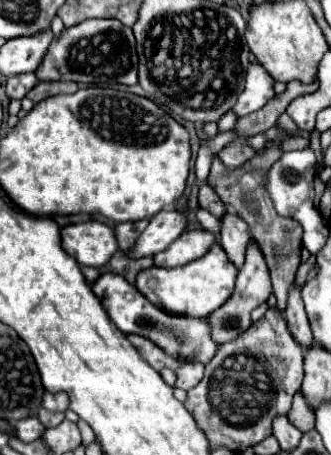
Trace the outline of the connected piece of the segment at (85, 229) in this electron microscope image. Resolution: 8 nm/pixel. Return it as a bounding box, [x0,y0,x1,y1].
[61,221,117,267]

